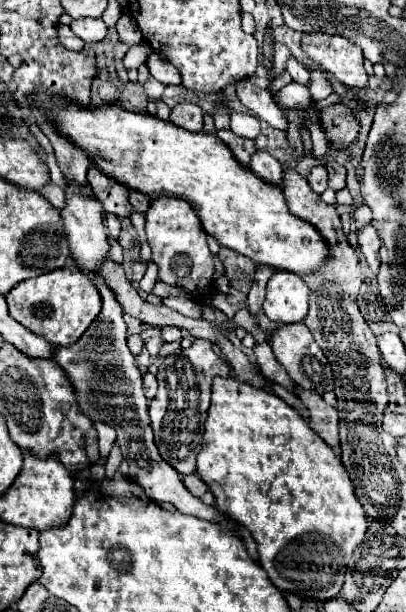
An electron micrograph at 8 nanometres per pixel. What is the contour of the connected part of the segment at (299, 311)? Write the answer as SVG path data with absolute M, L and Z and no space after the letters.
M277 270L267 284L263 312L269 320L279 324L301 322L307 314L307 298L307 284L301 276Z

